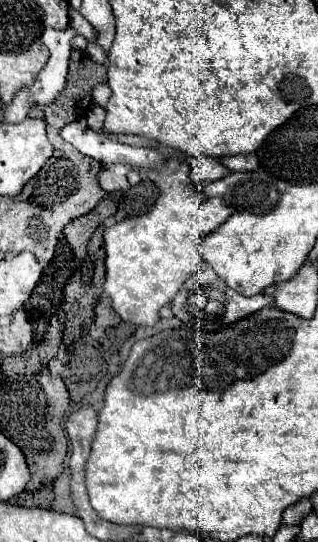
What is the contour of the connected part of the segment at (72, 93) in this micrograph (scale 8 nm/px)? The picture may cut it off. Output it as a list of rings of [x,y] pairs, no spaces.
[[[74,50],[68,66],[68,86],[52,106],[32,106],[28,116],[42,116],[50,132],[60,132],[62,126],[82,116],[92,102],[92,90],[106,80],[106,68],[88,58],[86,52]]]

